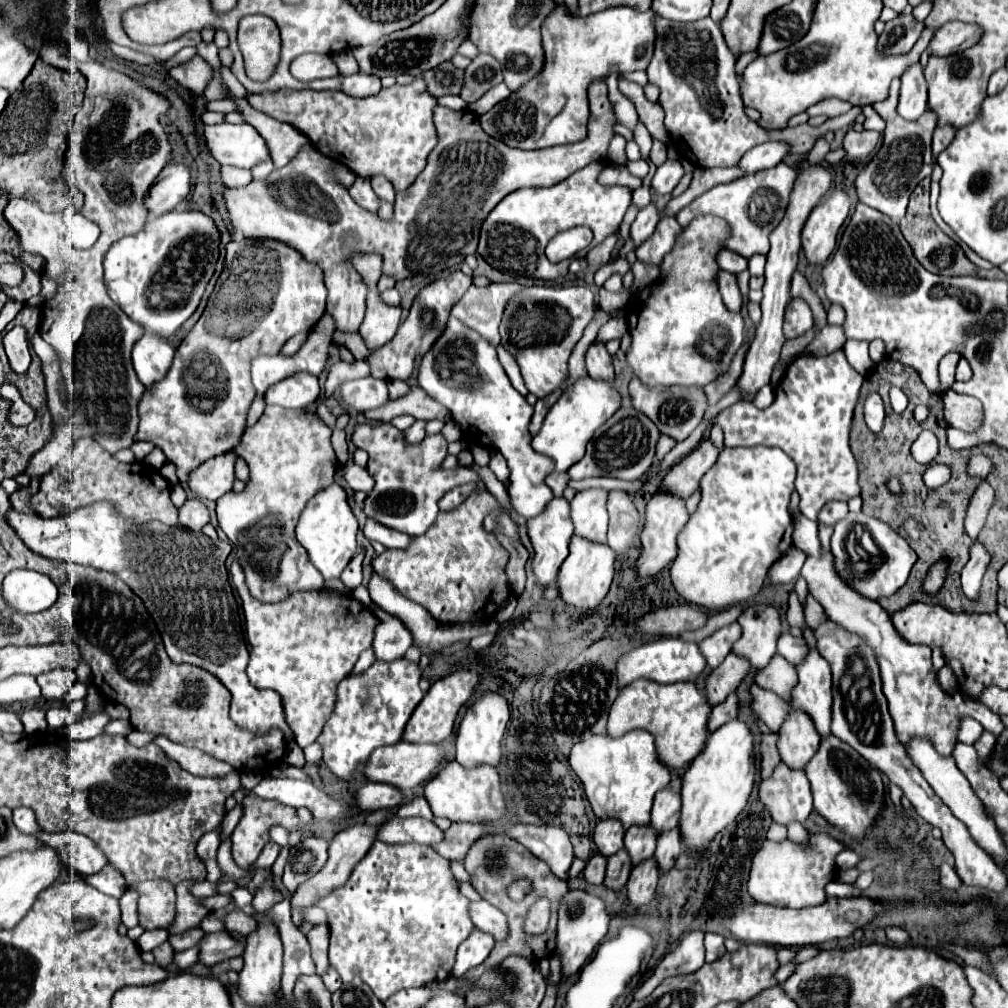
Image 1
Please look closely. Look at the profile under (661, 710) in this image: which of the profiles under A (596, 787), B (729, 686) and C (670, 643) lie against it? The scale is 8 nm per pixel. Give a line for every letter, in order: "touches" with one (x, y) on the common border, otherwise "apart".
A: touches (653, 740)
B: touches (707, 701)
C: touches (656, 682)

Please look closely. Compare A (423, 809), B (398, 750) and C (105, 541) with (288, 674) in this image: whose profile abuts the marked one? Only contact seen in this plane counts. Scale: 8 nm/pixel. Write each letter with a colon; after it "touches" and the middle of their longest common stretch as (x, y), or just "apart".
A: apart
B: apart
C: touches (263, 688)

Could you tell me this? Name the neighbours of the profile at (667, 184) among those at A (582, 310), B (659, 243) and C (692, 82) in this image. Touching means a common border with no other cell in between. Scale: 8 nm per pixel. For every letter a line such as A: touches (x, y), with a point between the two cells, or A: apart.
A: apart
B: apart
C: touches (677, 151)

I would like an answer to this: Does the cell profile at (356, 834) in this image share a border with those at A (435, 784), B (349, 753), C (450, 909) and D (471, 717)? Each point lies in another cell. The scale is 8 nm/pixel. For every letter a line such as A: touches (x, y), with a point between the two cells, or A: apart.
A: apart
B: apart
C: touches (349, 875)
D: apart

